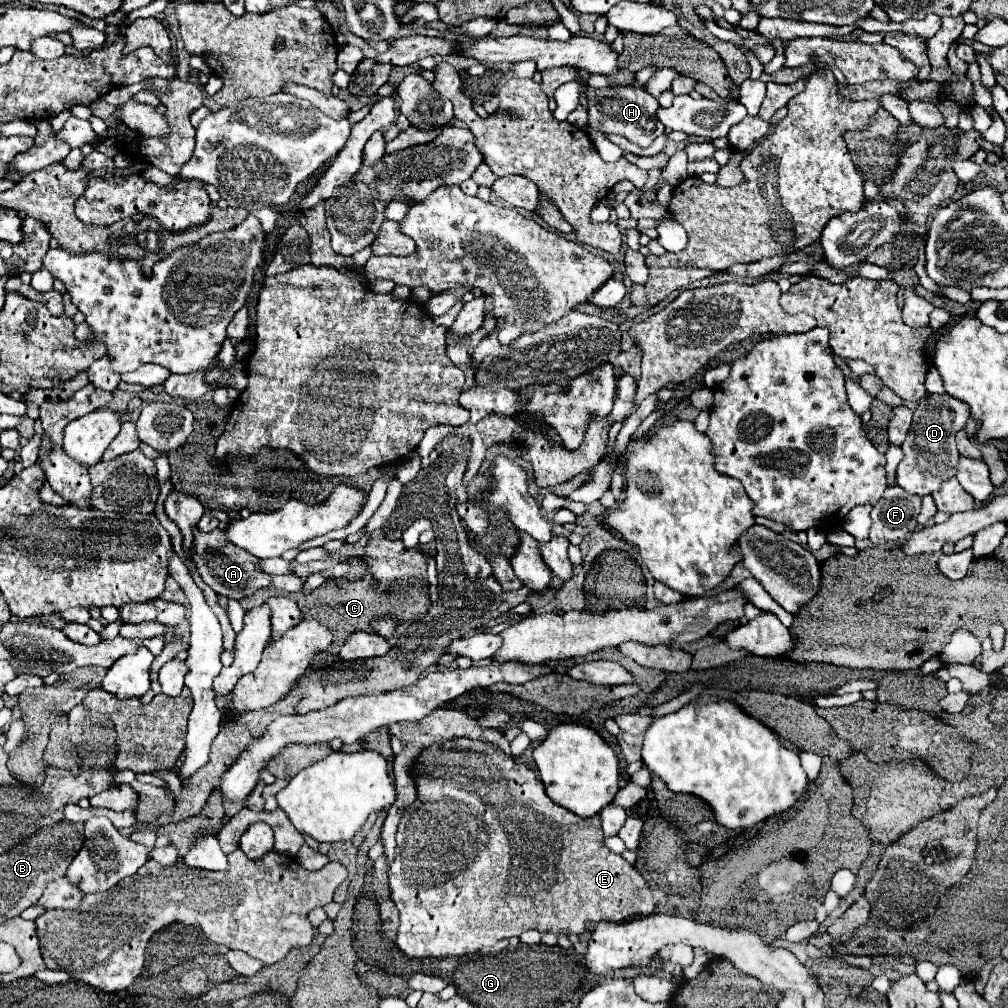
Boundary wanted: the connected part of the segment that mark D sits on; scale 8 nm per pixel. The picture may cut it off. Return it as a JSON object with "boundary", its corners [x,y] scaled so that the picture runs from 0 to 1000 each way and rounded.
{"boundary":[[[920,391],[910,399],[906,409],[906,421],[898,438],[894,440],[898,454],[890,462],[890,480],[900,488],[918,492],[932,486],[936,476],[947,472],[951,448],[947,444],[947,431],[957,423],[961,415],[961,403],[941,391]]]}

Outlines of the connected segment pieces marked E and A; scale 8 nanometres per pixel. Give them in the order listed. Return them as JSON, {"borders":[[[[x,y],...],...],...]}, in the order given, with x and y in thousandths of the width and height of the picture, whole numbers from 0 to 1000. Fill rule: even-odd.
{"borders":[[[[445,734],[439,738],[426,740],[412,756],[412,774],[414,774],[414,796],[406,800],[396,815],[394,823],[394,841],[392,841],[392,855],[386,859],[386,883],[388,893],[394,897],[398,907],[398,919],[394,925],[394,940],[406,950],[443,950],[443,948],[459,948],[471,946],[479,938],[489,938],[493,933],[515,929],[519,923],[531,921],[535,925],[561,925],[561,927],[578,927],[582,925],[584,917],[592,917],[596,913],[602,915],[620,915],[630,909],[644,909],[650,903],[650,893],[646,887],[644,877],[640,871],[616,849],[604,845],[598,839],[598,824],[594,810],[576,812],[566,804],[547,796],[541,788],[539,776],[533,768],[523,762],[521,758],[513,758],[509,752],[501,750],[485,736],[477,734]]],[[[191,522],[191,548],[189,556],[193,558],[199,573],[207,579],[215,589],[239,595],[241,591],[251,589],[255,583],[267,581],[267,571],[253,563],[255,554],[241,544],[231,544],[231,540],[223,540],[223,526],[213,524],[209,528],[201,528],[197,522]]]]}

